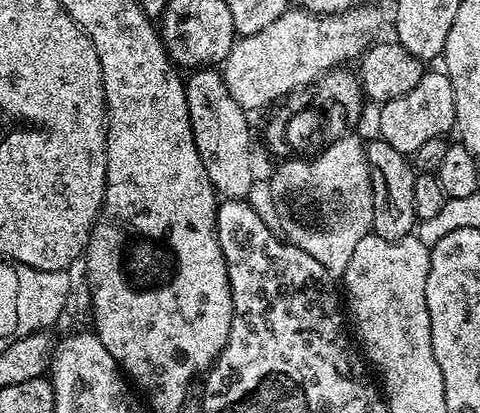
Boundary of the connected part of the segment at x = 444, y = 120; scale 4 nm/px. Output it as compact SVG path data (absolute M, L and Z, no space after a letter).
M425 71L422 79L406 95L398 95L398 99L390 99L379 106L380 109L380 133L379 140L390 143L394 151L405 155L413 155L423 144L430 139L447 138L448 132L453 132L456 123L456 108L454 107L454 87L450 83L448 74L443 71Z

